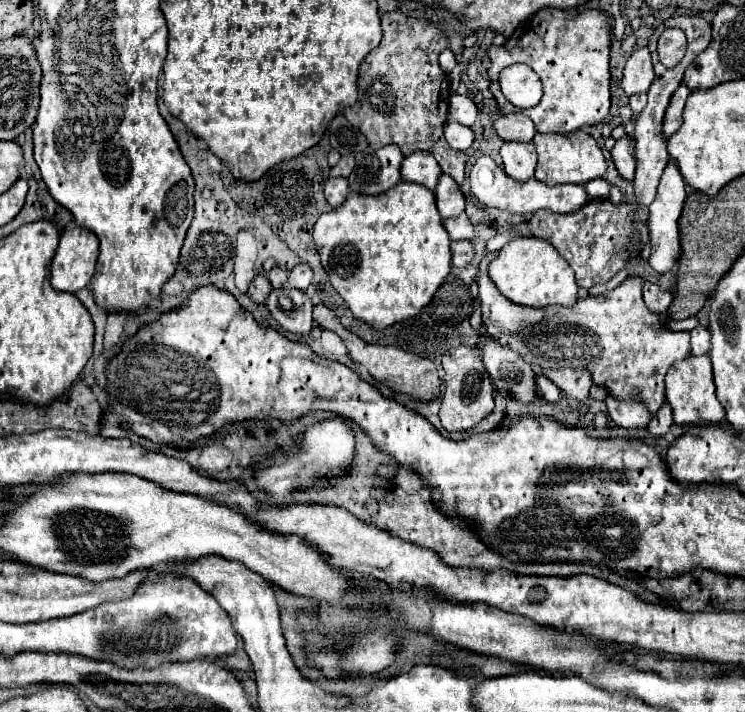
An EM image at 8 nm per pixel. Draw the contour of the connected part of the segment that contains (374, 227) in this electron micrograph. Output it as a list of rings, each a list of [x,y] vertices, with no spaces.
[[[400,181],[380,195],[348,193],[340,207],[318,217],[314,223],[314,243],[332,287],[348,303],[348,309],[374,329],[386,329],[396,321],[418,315],[450,273],[450,237],[442,227],[434,193],[418,183]]]

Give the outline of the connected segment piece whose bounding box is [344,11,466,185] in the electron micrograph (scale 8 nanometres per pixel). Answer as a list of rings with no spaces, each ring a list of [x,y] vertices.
[[[400,11],[384,13],[382,17],[382,41],[376,49],[372,49],[366,59],[362,61],[362,67],[358,71],[358,101],[352,107],[344,109],[344,117],[358,127],[372,149],[384,147],[384,145],[398,145],[404,155],[424,149],[430,151],[440,169],[448,173],[458,185],[464,181],[464,167],[466,167],[466,153],[452,149],[444,139],[444,123],[448,117],[448,97],[450,97],[450,79],[438,65],[438,55],[448,47],[448,37],[444,31],[430,23],[428,19],[416,19],[408,17]]]

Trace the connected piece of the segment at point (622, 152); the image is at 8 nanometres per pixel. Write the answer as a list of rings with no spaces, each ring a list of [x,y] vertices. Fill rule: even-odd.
[[[624,135],[622,139],[616,141],[616,145],[612,147],[612,159],[614,165],[620,173],[622,179],[632,181],[634,179],[634,169],[636,169],[636,155],[634,155],[634,139]]]

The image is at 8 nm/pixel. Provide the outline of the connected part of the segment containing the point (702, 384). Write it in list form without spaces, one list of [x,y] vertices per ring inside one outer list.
[[[690,355],[688,359],[682,359],[668,369],[666,399],[672,405],[676,425],[716,425],[726,417],[724,407],[716,399],[716,387],[712,381],[712,367],[708,355]]]

